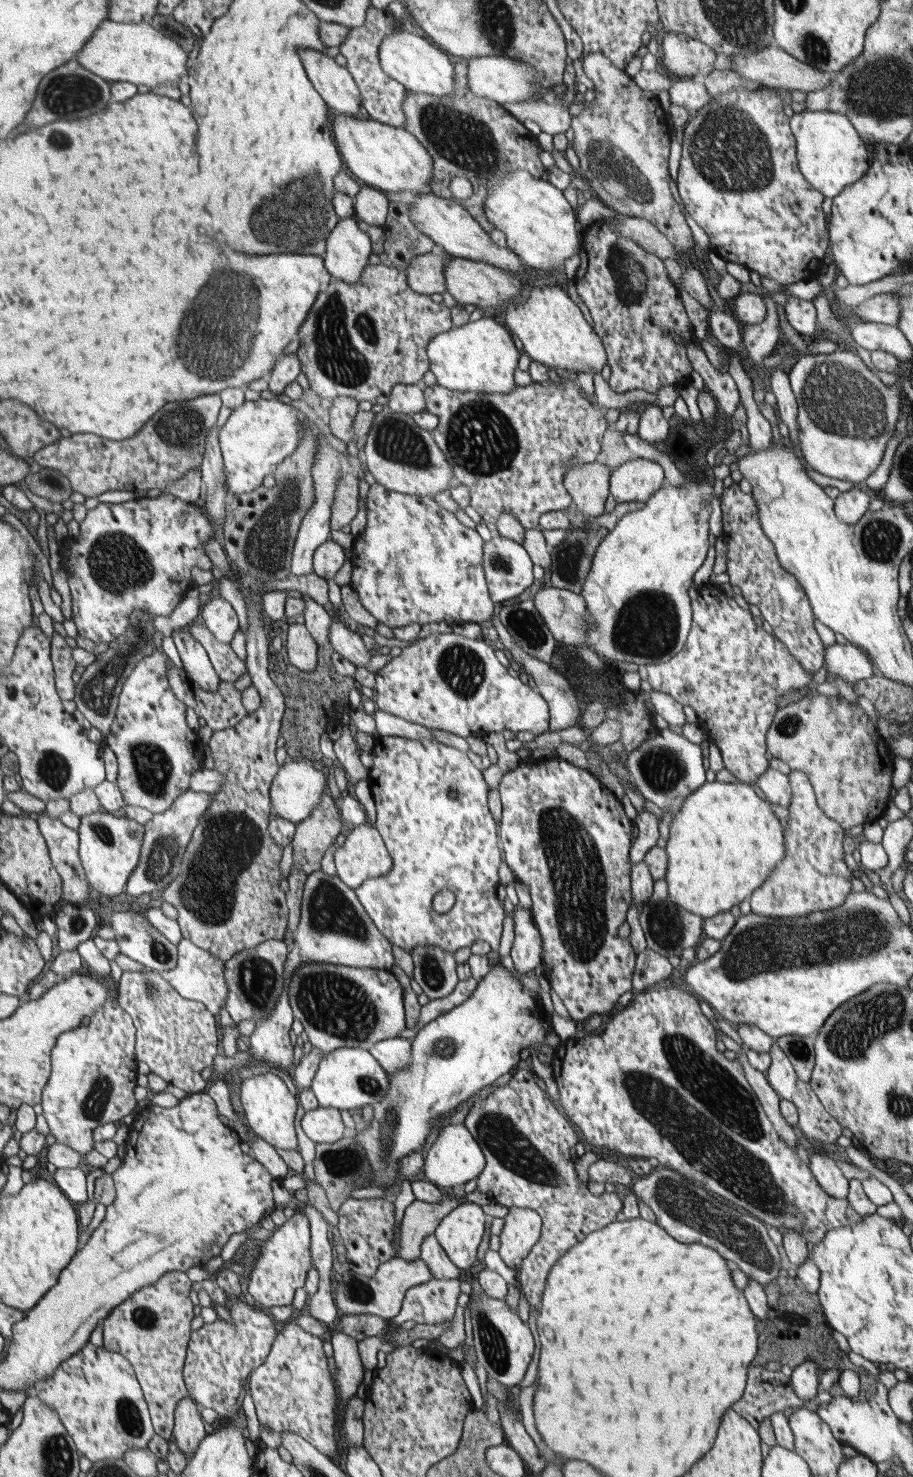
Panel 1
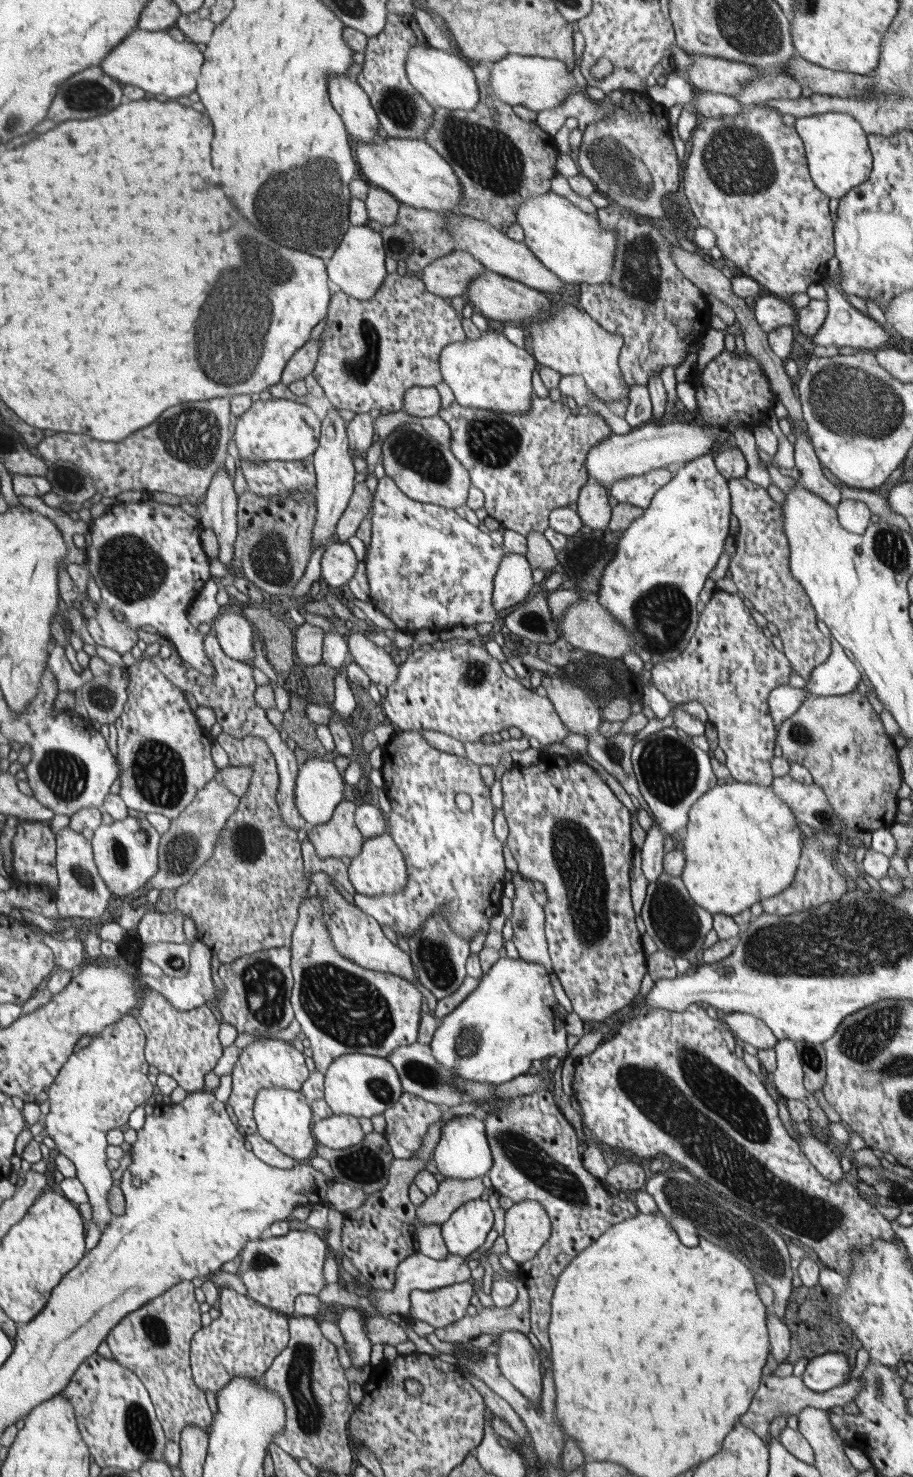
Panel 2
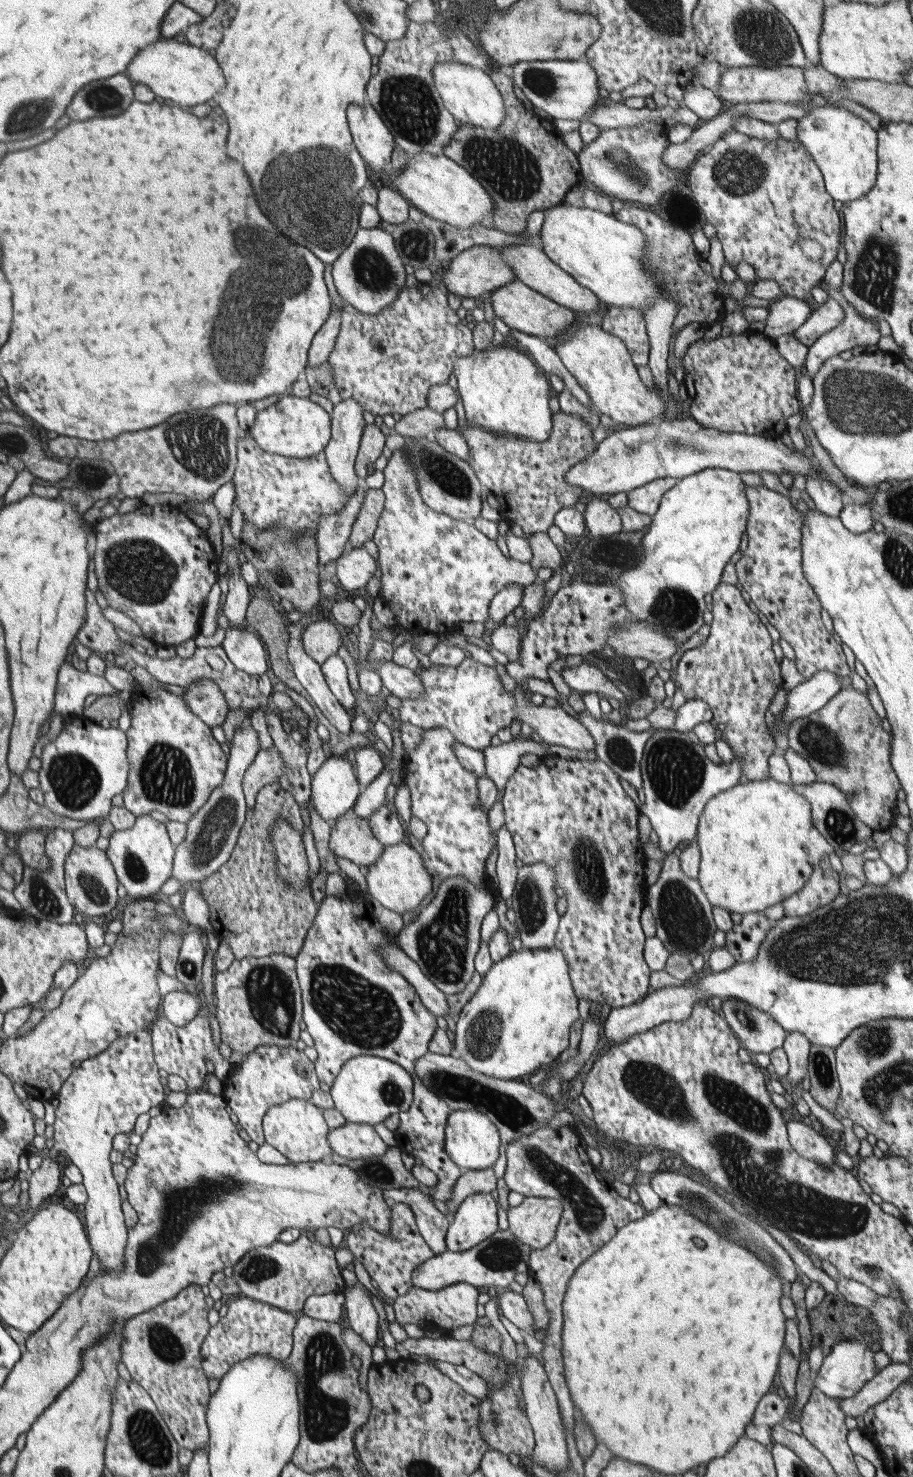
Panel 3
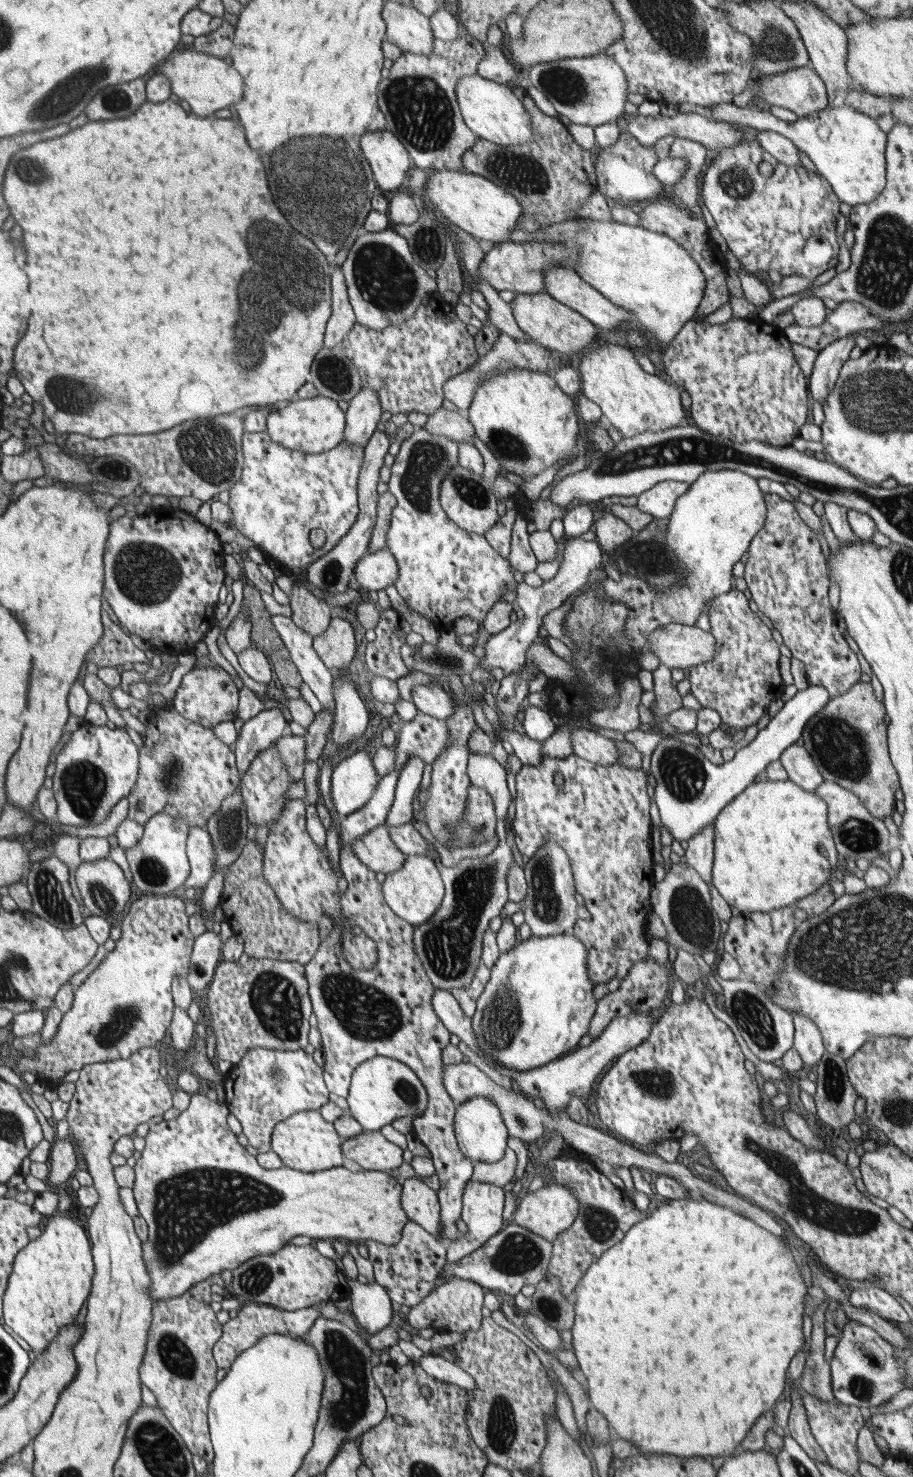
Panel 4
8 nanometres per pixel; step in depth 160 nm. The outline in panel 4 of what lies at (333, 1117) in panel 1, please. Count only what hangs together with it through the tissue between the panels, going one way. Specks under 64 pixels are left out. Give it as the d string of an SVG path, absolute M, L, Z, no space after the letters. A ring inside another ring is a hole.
M364 1131L354 1138L344 1139L343 1152L347 1157L351 1157L356 1164L360 1164L364 1170L388 1172L395 1170L404 1163L402 1148L388 1141L380 1131Z

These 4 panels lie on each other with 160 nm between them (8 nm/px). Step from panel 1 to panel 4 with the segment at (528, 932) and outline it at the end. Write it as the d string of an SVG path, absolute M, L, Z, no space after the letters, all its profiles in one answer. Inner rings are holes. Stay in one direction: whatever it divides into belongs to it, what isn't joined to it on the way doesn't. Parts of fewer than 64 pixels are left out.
M546 842L525 864L524 872L528 890L521 904L524 922L531 928L532 935L545 937L569 932L578 921L578 902L573 866L568 854L562 846L558 846L558 842Z

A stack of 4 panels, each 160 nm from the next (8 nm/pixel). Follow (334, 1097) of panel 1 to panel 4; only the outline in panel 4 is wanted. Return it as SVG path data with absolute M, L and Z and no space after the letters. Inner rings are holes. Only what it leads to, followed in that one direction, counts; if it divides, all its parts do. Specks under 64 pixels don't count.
M380 1056L364 1061L353 1072L351 1090L346 1098L352 1115L366 1131L380 1131L396 1118L422 1116L429 1106L427 1088L420 1076L407 1064L391 1057Z

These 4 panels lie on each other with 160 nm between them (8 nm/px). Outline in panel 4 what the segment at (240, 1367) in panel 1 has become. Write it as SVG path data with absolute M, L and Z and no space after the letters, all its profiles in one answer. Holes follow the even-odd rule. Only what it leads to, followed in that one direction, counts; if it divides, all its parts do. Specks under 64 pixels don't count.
M250 1302L243 1304L238 1310L236 1318L229 1320L224 1325L224 1332L220 1340L213 1346L213 1357L215 1358L218 1368L224 1368L226 1371L231 1367L235 1358L244 1352L247 1348L254 1346L263 1336L267 1334L284 1334L290 1333L293 1337L302 1337L310 1331L314 1321L320 1317L318 1305L304 1308L298 1311L284 1311L278 1307Z

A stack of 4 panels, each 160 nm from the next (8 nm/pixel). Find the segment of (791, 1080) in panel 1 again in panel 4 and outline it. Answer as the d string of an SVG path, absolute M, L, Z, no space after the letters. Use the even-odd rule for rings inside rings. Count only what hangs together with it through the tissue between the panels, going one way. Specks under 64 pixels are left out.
M794 1013L795 1037L793 1047L800 1054L803 1064L813 1066L826 1053L822 1033L818 1025L804 1013Z

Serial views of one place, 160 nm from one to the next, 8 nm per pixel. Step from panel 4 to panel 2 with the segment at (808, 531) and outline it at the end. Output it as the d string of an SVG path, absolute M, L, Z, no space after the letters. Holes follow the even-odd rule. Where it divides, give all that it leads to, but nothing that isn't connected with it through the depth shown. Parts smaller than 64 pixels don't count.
M746 477L728 480L733 516L738 518L740 535L736 554L730 560L732 582L752 602L754 608L778 628L784 654L806 681L811 672L830 656L832 637L826 637L816 625L817 614L804 587L790 572L790 547L784 530L784 511L767 489Z

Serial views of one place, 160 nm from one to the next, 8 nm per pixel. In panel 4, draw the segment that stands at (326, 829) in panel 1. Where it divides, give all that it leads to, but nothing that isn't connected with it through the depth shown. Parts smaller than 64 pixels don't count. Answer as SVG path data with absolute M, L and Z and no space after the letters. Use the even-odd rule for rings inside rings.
M385 825L376 827L362 839L354 841L352 852L376 872L396 872L405 866L407 860L406 855L392 842Z

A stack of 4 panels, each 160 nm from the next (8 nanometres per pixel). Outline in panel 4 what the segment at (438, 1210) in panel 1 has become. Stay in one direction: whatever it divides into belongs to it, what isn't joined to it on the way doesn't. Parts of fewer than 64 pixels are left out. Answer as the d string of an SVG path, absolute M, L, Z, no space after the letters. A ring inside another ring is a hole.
M507 1147L505 1155L498 1162L474 1163L474 1171L470 1181L484 1181L485 1183L506 1186L514 1178L516 1164L518 1164L516 1153Z

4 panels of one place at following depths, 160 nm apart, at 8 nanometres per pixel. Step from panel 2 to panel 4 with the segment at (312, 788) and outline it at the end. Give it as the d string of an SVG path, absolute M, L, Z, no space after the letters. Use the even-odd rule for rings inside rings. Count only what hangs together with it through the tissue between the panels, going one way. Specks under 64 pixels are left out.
M363 746L357 753L350 757L346 757L344 761L340 761L336 768L332 768L331 776L331 798L334 808L340 818L360 811L364 805L368 804L372 795L376 792L379 784L379 777L374 770L373 750Z

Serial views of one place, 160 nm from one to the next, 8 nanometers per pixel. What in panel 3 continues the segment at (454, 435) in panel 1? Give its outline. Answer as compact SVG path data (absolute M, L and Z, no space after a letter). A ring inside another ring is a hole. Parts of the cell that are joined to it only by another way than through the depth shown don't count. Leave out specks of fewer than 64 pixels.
M562 411L554 413L552 435L544 443L490 433L470 425L468 420L466 425L467 429L460 436L468 443L467 461L498 500L498 510L510 525L518 524L527 536L546 533L555 524L557 512L578 504L584 489L565 482L564 475L596 450L592 427L583 418Z

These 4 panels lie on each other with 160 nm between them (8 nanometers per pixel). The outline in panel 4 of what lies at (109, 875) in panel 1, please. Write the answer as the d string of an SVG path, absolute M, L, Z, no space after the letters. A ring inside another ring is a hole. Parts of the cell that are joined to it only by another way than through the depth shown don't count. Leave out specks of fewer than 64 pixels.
M164 811L144 824L144 836L140 843L124 851L132 872L132 882L138 888L140 895L165 896L172 894L172 890L176 888L182 888L191 871L186 852L188 831L190 825L184 819L170 816Z

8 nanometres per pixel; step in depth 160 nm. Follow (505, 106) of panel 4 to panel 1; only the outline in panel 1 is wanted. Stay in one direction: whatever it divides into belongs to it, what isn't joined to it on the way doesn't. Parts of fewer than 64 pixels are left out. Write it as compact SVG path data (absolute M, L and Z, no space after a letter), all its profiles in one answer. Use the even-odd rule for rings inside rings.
M400 30L389 34L381 42L379 56L384 72L403 84L408 91L444 97L452 95L456 89L456 80L454 80L456 72L454 72L454 64L450 62L450 58L442 50L432 46L428 38L417 33Z

